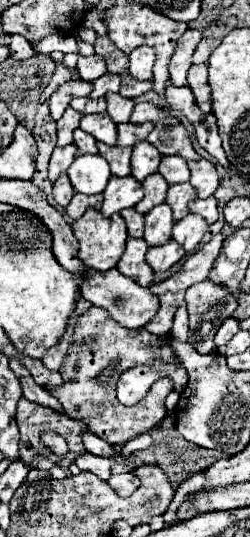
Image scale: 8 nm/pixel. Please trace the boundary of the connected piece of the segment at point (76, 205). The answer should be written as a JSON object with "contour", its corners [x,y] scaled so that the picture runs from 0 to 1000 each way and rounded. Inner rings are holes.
{"contour":[[[308,358],[308,361],[292,365],[292,372],[276,376],[276,384],[260,387],[260,395],[268,395],[292,410],[308,410],[308,406],[332,402],[332,395],[340,395],[348,387],[396,391],[396,387],[404,387],[404,376],[412,376],[412,361],[348,365],[348,361],[316,361],[316,358]]]}

